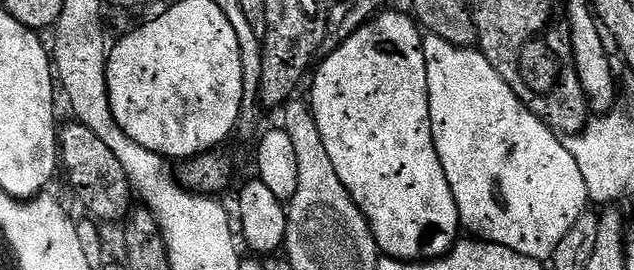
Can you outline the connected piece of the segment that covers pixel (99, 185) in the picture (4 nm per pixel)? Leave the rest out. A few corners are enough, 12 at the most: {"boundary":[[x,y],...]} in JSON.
{"boundary":[[75,121],[58,131],[63,174],[93,220],[134,207],[122,161]]}

